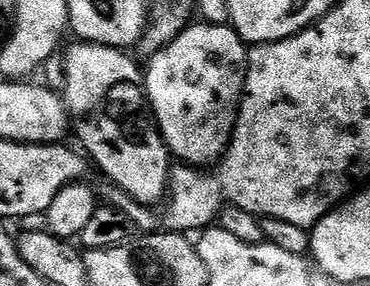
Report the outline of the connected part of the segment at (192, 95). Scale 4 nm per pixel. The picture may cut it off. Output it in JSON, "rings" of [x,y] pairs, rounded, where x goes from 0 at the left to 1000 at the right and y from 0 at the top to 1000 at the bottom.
{"rings":[[[514,84],[462,154],[419,178],[389,234],[392,329],[403,343],[403,381],[435,455],[446,514],[481,570],[562,584],[584,570],[619,521],[630,451],[641,444],[641,402],[662,322],[662,266],[673,255],[673,175],[627,87],[570,91]]]}

